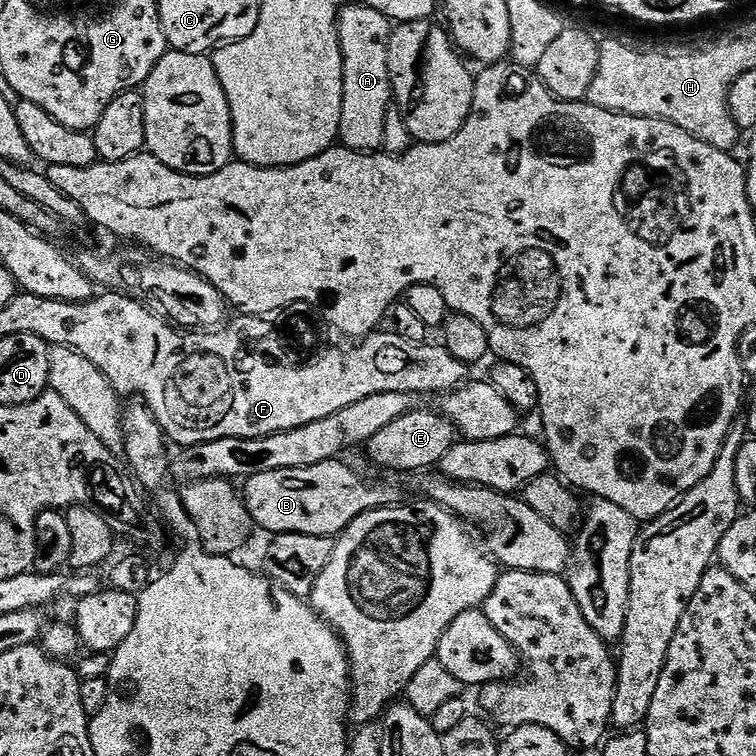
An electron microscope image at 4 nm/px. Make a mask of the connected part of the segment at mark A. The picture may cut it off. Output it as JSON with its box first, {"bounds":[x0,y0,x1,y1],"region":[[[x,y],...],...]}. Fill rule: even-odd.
{"bounds":[336,2,393,154],"region":[[[349,2],[336,20],[342,50],[342,122],[339,143],[345,148],[371,154],[383,149],[386,114],[393,103],[390,82],[390,38],[393,21],[370,6]]]}

